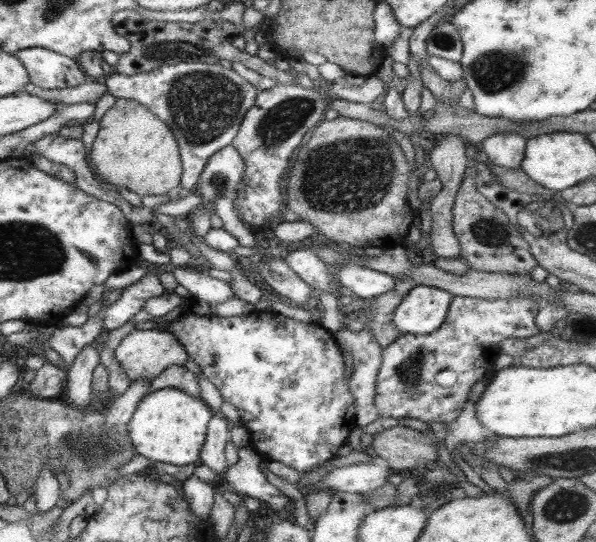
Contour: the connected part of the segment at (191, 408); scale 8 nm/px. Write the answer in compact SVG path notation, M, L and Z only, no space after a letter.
M162 388L149 392L140 400L127 428L137 455L141 454L153 463L183 466L199 463L209 420L214 414L201 398L189 396L177 388Z

